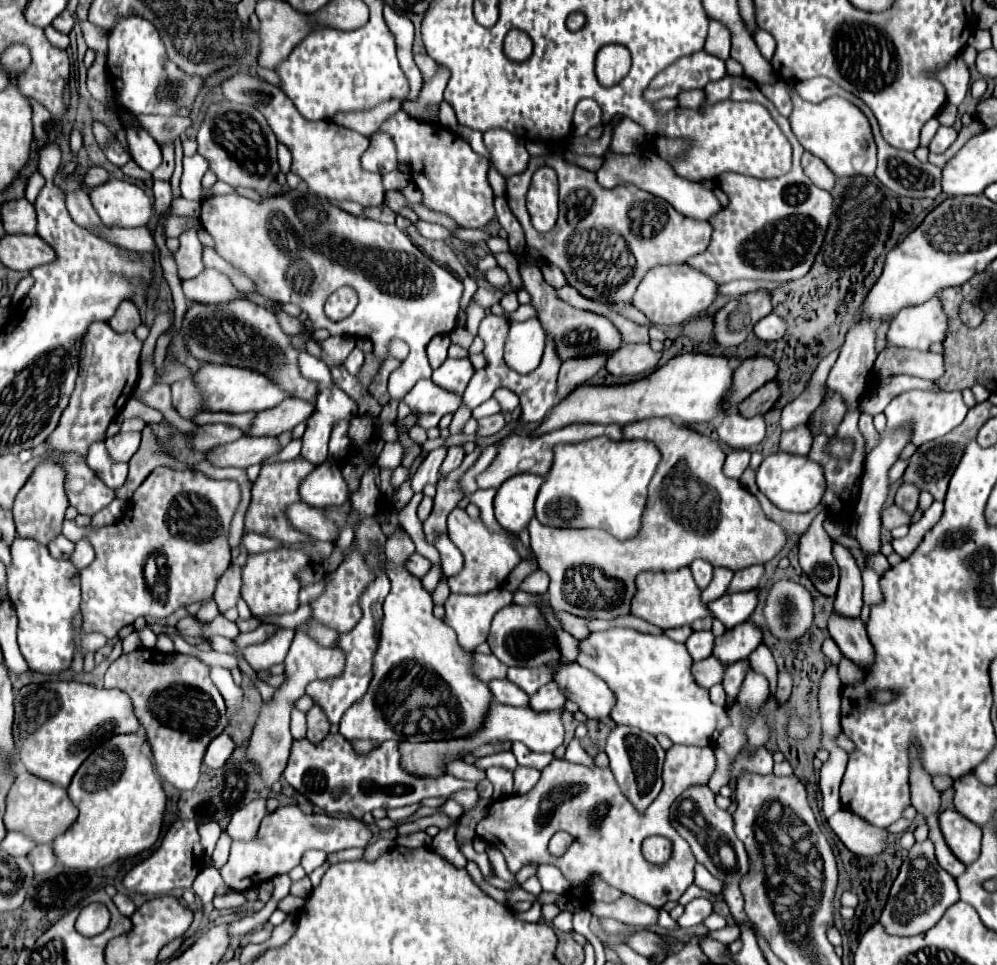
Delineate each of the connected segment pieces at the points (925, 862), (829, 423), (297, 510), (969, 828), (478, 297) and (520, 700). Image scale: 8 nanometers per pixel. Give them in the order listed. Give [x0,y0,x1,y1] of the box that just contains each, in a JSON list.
[[879,839,959,937],[809,387,847,435],[287,501,337,543],[939,809,981,865],[473,287,505,309],[489,679,529,705]]

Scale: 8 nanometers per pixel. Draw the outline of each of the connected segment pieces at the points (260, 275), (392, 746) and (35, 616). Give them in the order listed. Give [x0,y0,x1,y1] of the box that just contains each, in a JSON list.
[[199,187,463,399],[283,733,475,819],[7,537,81,673]]

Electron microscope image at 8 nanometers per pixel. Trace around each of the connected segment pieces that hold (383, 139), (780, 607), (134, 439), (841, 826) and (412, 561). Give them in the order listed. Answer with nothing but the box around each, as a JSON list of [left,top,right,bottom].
[[361,133,397,173],[763,581,813,639],[105,431,141,463],[829,809,889,857],[405,553,431,579]]

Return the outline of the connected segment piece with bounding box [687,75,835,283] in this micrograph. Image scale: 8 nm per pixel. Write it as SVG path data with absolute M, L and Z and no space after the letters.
M727 75L723 77L723 81L711 81L711 85L703 87L703 91L705 101L699 109L727 99L761 103L793 145L793 169L777 179L757 179L737 173L721 173L717 177L717 183L727 193L729 205L715 213L715 217L709 217L709 223L713 227L711 245L705 253L687 259L687 265L699 269L715 283L729 283L733 279L789 283L793 279L803 277L811 269L815 253L819 251L827 225L835 213L831 195L813 185L813 181L803 173L801 143L793 135L789 121L771 105L771 101L767 101L767 97L759 91L759 85L755 81L751 81L745 75Z

